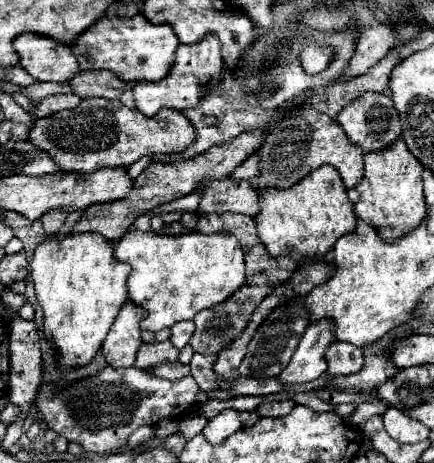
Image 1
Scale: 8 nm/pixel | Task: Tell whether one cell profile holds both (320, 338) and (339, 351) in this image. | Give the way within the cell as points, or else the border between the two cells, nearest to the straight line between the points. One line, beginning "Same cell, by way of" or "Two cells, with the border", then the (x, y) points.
Two cells, with the border (327, 371), (328, 361), (325, 361), (325, 351), (328, 351), (328, 348), (332, 345), (332, 342), (335, 341)

